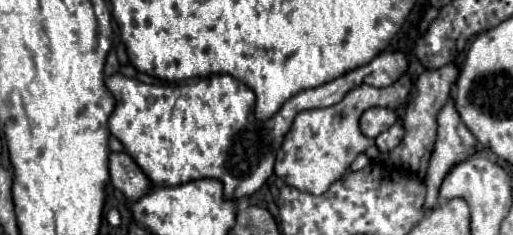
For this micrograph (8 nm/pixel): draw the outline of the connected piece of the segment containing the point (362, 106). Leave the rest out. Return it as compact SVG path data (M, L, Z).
M361 84L357 86L355 90L351 90L339 104L335 106L329 106L329 108L315 108L315 110L305 110L305 112L299 112L289 128L289 132L285 134L285 140L277 152L277 158L275 158L275 174L289 186L295 186L297 190L303 190L303 192L309 192L309 194L323 194L335 180L339 180L351 166L351 162L361 154L365 152L373 140L363 136L359 132L359 118L361 114L367 110L367 108L373 108L373 106L385 106L385 108L391 108L391 110L397 110L399 108L399 102L405 102L407 96L409 96L409 84L393 84L393 86L387 86L387 88L375 88L375 86L367 86L367 84Z

